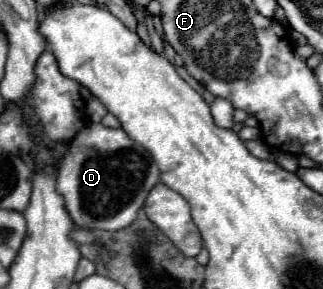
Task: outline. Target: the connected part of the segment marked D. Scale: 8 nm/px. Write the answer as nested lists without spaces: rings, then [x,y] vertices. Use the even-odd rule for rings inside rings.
[[[87,124],[71,140],[59,164],[57,190],[65,198],[67,212],[79,228],[123,230],[133,224],[147,194],[159,180],[159,170],[151,154],[133,142],[121,128]]]

